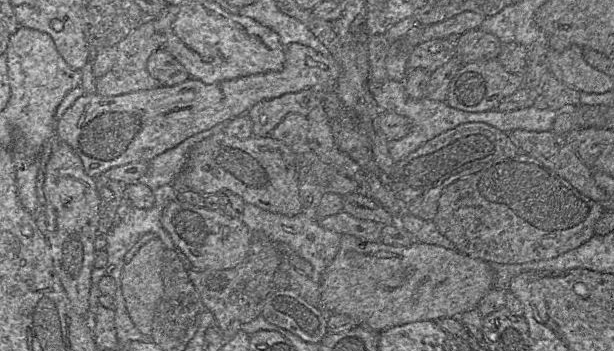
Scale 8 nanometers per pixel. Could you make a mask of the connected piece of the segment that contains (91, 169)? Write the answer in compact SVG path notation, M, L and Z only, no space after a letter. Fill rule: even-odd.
M291 43L285 47L285 63L279 71L253 74L214 84L205 84L200 80L189 78L174 86L161 86L116 96L85 94L77 98L57 119L56 138L66 142L81 159L86 174L96 178L113 167L132 162L149 162L195 134L246 114L255 104L263 100L312 87L334 87L339 75L340 66L332 56L324 56L300 43Z

